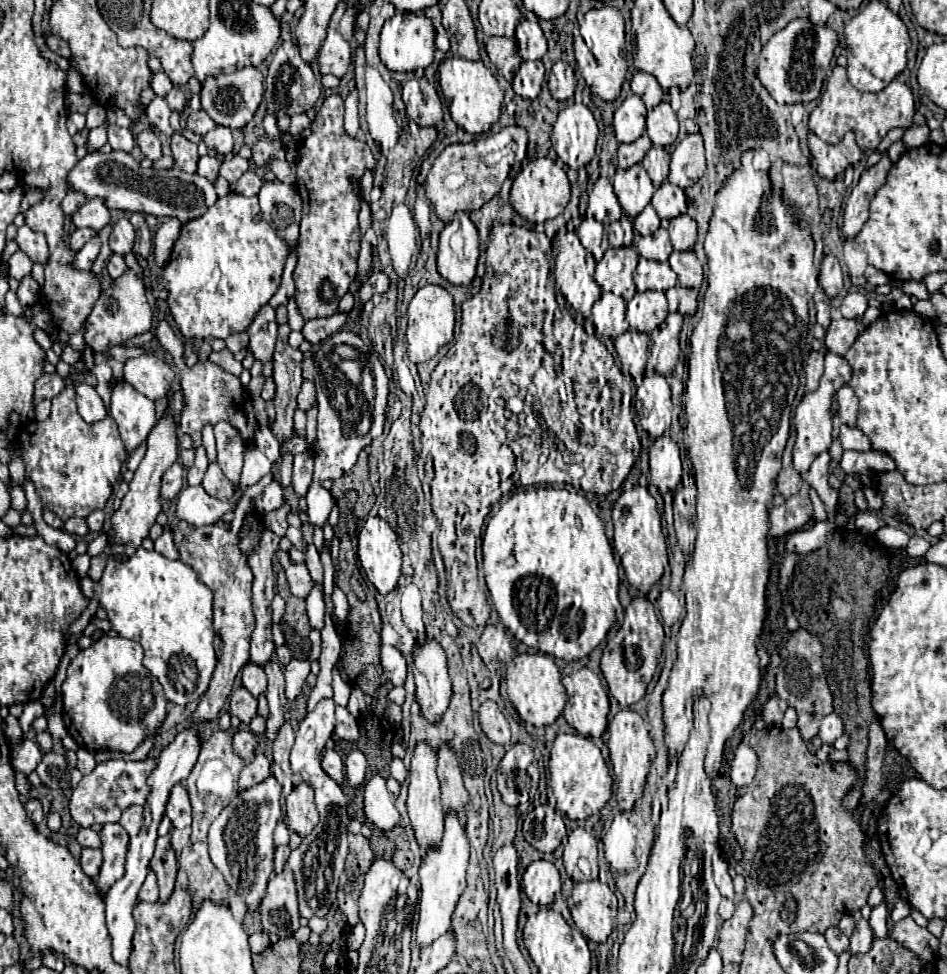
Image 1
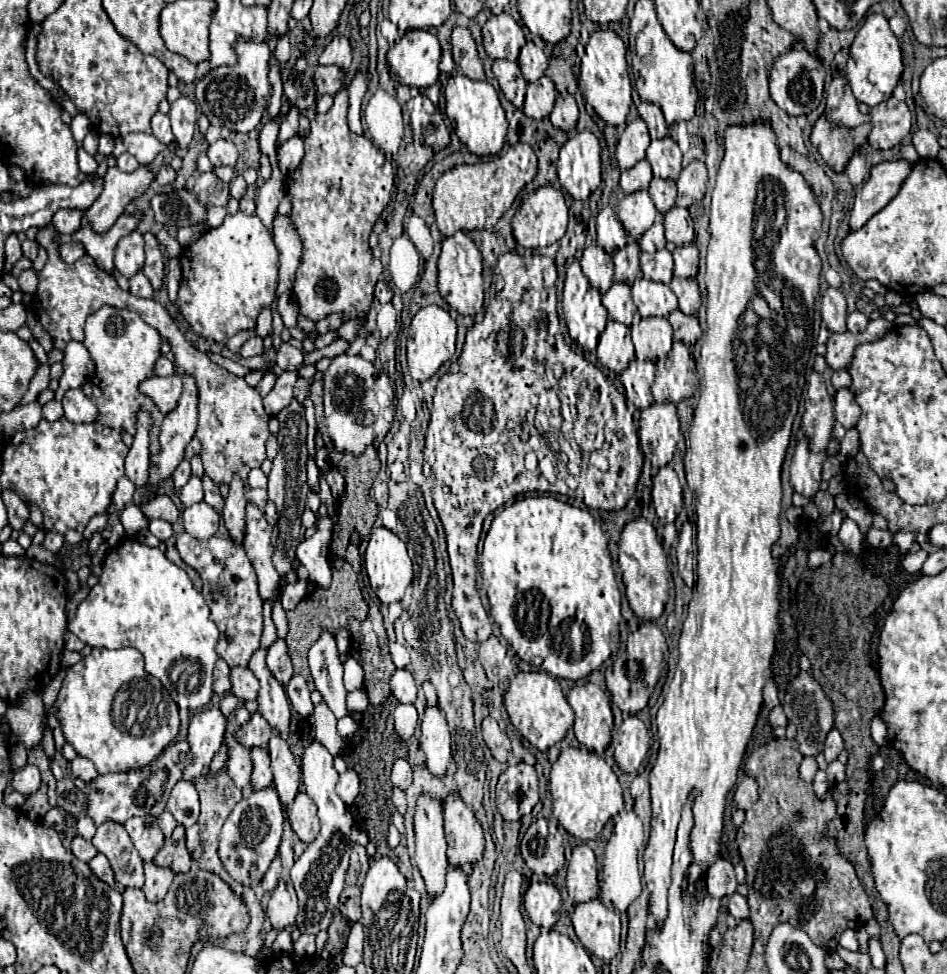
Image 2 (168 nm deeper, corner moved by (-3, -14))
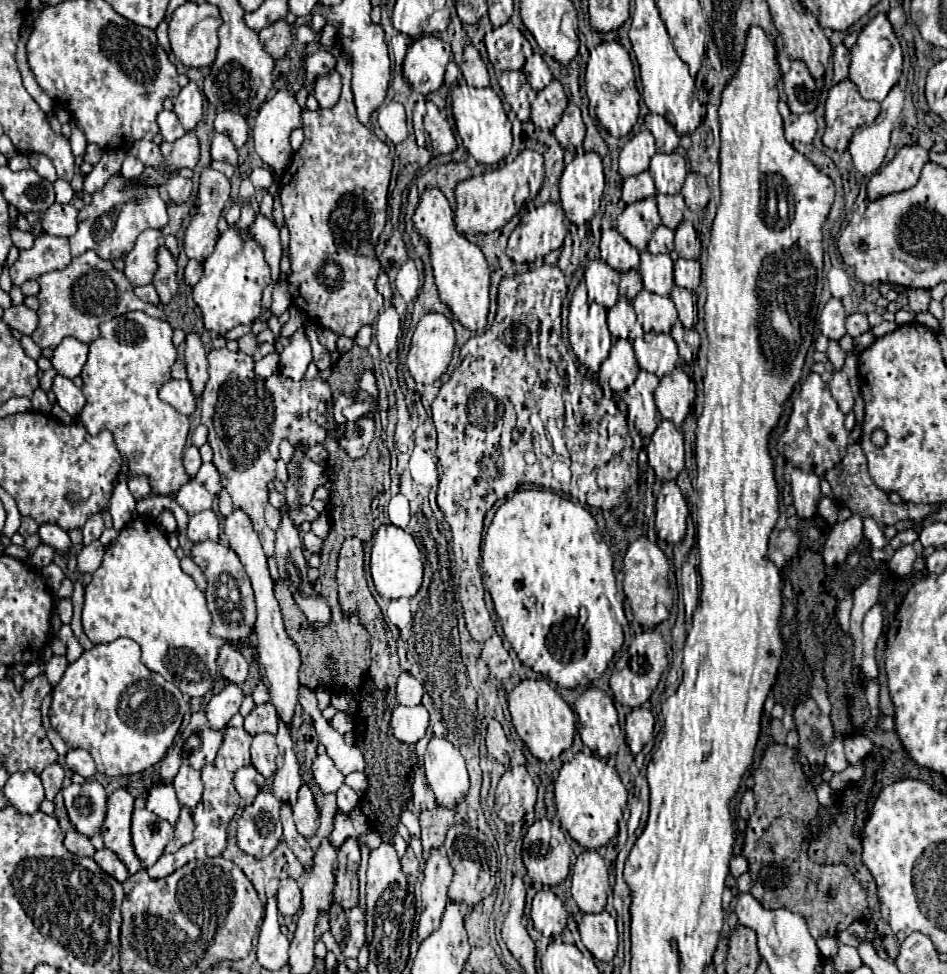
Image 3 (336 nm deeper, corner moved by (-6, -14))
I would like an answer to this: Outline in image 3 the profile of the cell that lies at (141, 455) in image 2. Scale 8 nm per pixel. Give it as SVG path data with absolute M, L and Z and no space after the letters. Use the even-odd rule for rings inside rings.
M138 474L138 476L132 476L130 478L130 482L128 482L128 488L130 488L130 492L132 492L132 496L136 498L136 500L142 500L142 498L146 498L148 494L150 494L150 482L148 482L148 476L146 474Z

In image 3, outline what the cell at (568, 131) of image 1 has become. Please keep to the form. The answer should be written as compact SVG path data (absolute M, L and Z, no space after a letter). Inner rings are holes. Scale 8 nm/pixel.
M578 152L560 178L560 206L570 222L582 226L600 206L604 190L602 158L596 152Z

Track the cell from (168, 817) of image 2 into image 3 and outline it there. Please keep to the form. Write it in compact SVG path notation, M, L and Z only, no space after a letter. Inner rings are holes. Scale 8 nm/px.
M172 784L152 788L152 792L148 792L146 808L174 826L178 820L178 814L180 814L180 804L176 800Z

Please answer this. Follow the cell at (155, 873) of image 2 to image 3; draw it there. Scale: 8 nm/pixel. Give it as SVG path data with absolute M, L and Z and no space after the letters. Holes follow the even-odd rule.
M226 728L224 736L222 736L222 746L216 754L216 760L212 764L206 764L202 768L202 782L204 782L204 794L202 794L202 802L194 808L194 840L186 846L182 846L178 852L174 854L162 854L158 858L158 862L150 868L146 868L148 876L152 880L158 878L166 878L170 876L174 870L182 868L186 862L190 860L204 860L204 858L212 858L212 856L220 856L226 848L226 828L232 820L232 816L236 814L236 808L240 806L240 796L232 784L232 776L234 772L244 766L250 764L250 742L252 736L244 732L244 728Z

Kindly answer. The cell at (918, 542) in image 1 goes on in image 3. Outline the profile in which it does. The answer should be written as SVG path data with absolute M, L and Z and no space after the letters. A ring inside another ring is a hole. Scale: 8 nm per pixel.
M908 544L908 546L902 546L896 550L894 558L888 562L890 570L896 574L896 576L908 576L912 574L914 570L914 564L918 560L918 554L914 552L914 548Z

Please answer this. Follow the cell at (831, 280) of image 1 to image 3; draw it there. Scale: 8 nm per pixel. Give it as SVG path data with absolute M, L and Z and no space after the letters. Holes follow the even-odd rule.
M830 298L830 302L824 306L820 316L822 334L828 336L830 340L840 340L846 334L844 322L846 322L846 312L842 302L838 298Z

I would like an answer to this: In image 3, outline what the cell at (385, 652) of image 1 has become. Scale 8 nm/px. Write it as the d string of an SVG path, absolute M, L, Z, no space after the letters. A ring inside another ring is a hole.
M402 672L400 678L398 678L398 688L396 688L396 700L398 704L404 704L404 706L416 706L420 704L422 700L422 684L410 676L408 672Z

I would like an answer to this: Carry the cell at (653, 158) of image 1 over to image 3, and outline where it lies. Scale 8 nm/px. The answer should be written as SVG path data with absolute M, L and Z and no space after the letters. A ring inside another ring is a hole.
M656 194L654 198L658 202L658 212L660 212L662 224L674 230L680 224L680 220L684 218L684 210L686 210L682 194Z

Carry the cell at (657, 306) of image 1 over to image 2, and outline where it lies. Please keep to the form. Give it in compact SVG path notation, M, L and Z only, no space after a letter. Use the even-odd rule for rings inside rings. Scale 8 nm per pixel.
M641 318L631 326L637 360L657 362L667 356L673 344L673 330L667 318Z

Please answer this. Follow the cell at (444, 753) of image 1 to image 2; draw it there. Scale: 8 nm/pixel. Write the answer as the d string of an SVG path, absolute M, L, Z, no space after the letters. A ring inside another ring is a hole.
M453 794L447 796L443 804L445 814L445 838L447 838L447 858L449 866L469 870L485 852L483 828L475 820L471 808L467 808L461 798Z

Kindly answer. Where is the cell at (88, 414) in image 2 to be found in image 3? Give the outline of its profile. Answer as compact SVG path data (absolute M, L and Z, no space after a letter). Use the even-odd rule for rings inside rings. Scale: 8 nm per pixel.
M58 374L58 376L54 378L52 392L56 394L60 408L66 410L70 416L78 416L80 410L86 406L86 398L84 398L82 390L76 388L70 378L64 378L64 376Z

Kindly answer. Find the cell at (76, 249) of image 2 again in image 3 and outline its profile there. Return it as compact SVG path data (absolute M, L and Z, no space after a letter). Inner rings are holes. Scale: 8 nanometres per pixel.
M40 234L30 250L22 250L20 258L10 266L10 278L14 286L22 286L26 280L38 278L52 270L64 270L70 264L68 238Z

